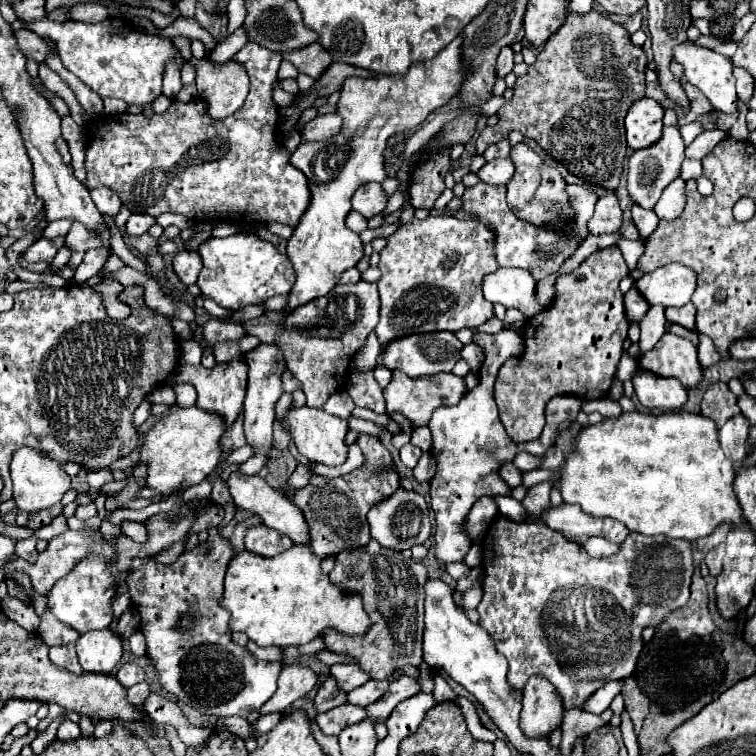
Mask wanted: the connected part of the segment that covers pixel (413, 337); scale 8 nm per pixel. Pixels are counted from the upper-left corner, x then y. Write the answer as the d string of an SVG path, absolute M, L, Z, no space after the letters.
M452 332L410 334L410 336L388 342L380 354L380 364L386 366L388 370L400 370L410 378L420 378L420 376L450 372L454 368L454 364L460 360L462 348L464 348L464 344Z

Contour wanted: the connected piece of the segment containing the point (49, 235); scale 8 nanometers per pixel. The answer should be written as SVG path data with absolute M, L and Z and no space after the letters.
M70 219L49 222L44 229L43 237L47 239L54 239L58 236L65 236L72 224L73 220Z

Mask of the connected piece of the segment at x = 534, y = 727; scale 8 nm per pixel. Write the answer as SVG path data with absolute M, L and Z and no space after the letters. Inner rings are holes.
M532 676L524 686L520 726L526 736L548 736L562 724L564 706L556 688L542 676Z

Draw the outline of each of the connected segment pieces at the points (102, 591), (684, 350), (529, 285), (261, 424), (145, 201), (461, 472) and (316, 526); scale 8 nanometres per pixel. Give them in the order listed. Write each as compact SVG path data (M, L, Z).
M88 554L64 578L60 578L54 584L54 588L46 598L48 598L48 608L60 622L84 634L90 630L104 630L110 626L114 594L116 594L116 582L106 566L106 558L102 554Z
M666 332L658 344L644 352L638 360L640 368L650 370L658 376L674 376L684 388L694 388L702 380L702 366L694 344L682 336Z
M498 268L498 272L484 278L484 296L504 308L520 310L526 320L546 310L536 298L536 280L522 268Z
M260 344L258 348L250 350L244 356L248 364L248 390L246 390L246 400L244 400L244 432L248 444L252 444L256 456L248 458L242 466L238 466L240 472L244 474L258 474L258 470L266 464L268 452L272 450L272 424L276 420L276 400L282 396L282 372L286 370L284 356L278 348L278 344Z
M246 44L234 58L250 76L250 94L244 106L228 118L214 120L208 116L208 104L202 98L192 102L174 100L164 114L152 118L144 114L116 114L98 116L88 124L88 152L86 188L92 190L98 184L112 188L124 206L134 214L160 216L164 212L182 214L188 220L232 220L232 222L282 222L296 226L304 210L308 208L308 182L304 174L290 164L290 152L278 140L278 106L272 98L272 84L278 82L278 68L282 56L268 52L258 44Z
M500 330L498 334L476 334L474 342L484 350L484 362L478 370L478 386L470 390L460 404L438 408L428 424L434 446L432 456L438 462L436 476L430 482L432 510L436 514L436 536L434 550L440 564L460 562L468 554L472 540L464 532L464 520L474 506L474 502L482 496L510 496L510 486L500 478L500 468L506 462L512 462L518 452L530 452L544 456L550 446L554 446L558 436L558 424L566 420L574 420L582 408L582 400L576 396L556 396L548 402L546 408L546 426L542 436L528 444L514 444L510 436L504 432L504 426L498 418L498 408L494 402L494 376L498 368L504 366L508 358L516 358L524 352L524 340L512 330Z
M362 434L358 438L358 444L362 446L362 452L366 456L366 464L346 476L340 478L322 478L312 476L310 482L304 488L298 488L292 496L292 502L298 504L304 512L304 518L308 520L310 532L312 532L312 544L310 548L316 552L316 556L326 558L330 554L338 554L344 548L352 546L364 546L370 540L370 528L366 522L366 514L372 506L382 502L384 498L392 496L400 488L400 480L394 472L388 474L374 474L372 470L378 466L390 464L390 452L384 448L384 444L376 436Z

